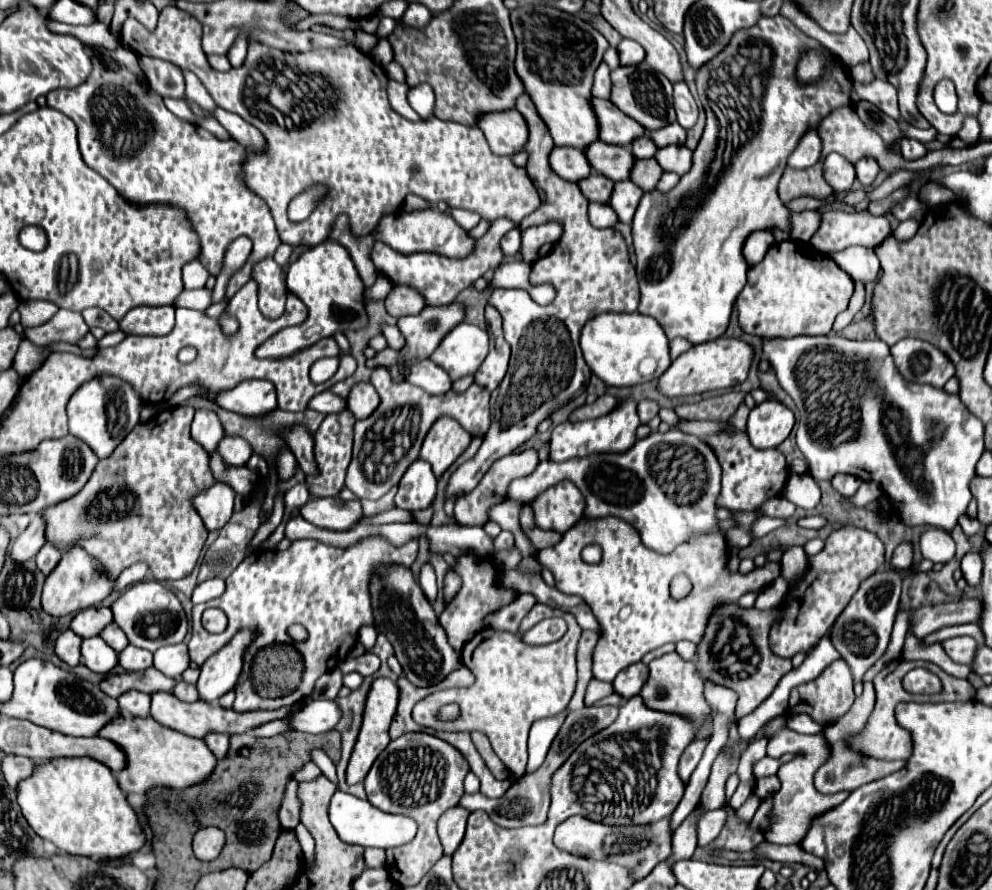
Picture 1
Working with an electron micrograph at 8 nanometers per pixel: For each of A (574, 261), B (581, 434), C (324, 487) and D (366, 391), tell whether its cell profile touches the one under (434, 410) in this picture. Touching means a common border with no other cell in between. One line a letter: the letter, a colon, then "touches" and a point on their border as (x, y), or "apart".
A: touches (490, 419)
B: apart
C: touches (351, 454)
D: touches (377, 406)

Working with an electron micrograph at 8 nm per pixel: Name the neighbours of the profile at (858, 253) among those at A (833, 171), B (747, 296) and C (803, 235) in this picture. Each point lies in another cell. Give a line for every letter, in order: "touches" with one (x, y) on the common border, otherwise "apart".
A: apart
B: touches (841, 268)
C: apart

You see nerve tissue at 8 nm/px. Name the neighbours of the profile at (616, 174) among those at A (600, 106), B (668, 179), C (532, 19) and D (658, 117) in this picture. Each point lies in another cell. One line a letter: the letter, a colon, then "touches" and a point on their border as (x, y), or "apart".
A: touches (613, 143)
B: apart
C: touches (590, 143)
D: apart

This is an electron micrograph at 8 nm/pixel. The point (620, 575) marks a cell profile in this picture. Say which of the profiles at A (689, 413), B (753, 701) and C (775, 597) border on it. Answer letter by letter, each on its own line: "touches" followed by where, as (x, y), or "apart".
A: apart
B: touches (710, 617)
C: touches (769, 584)

